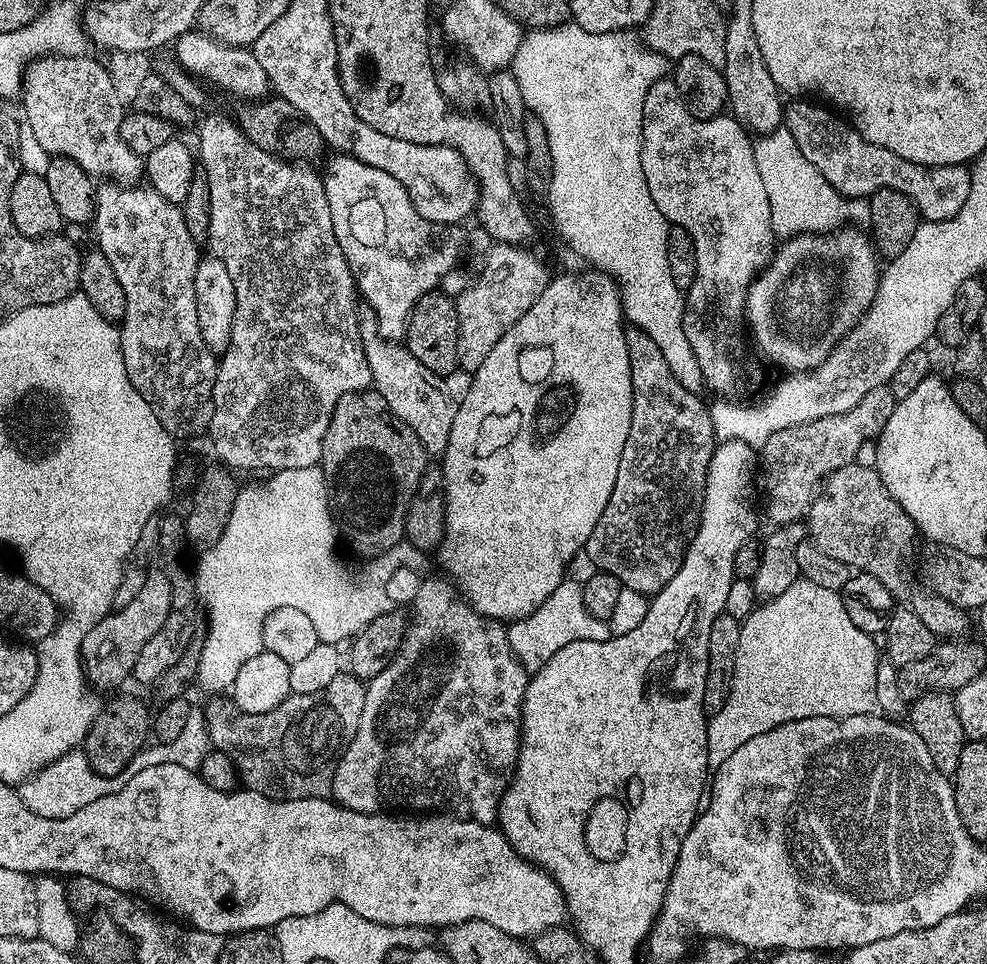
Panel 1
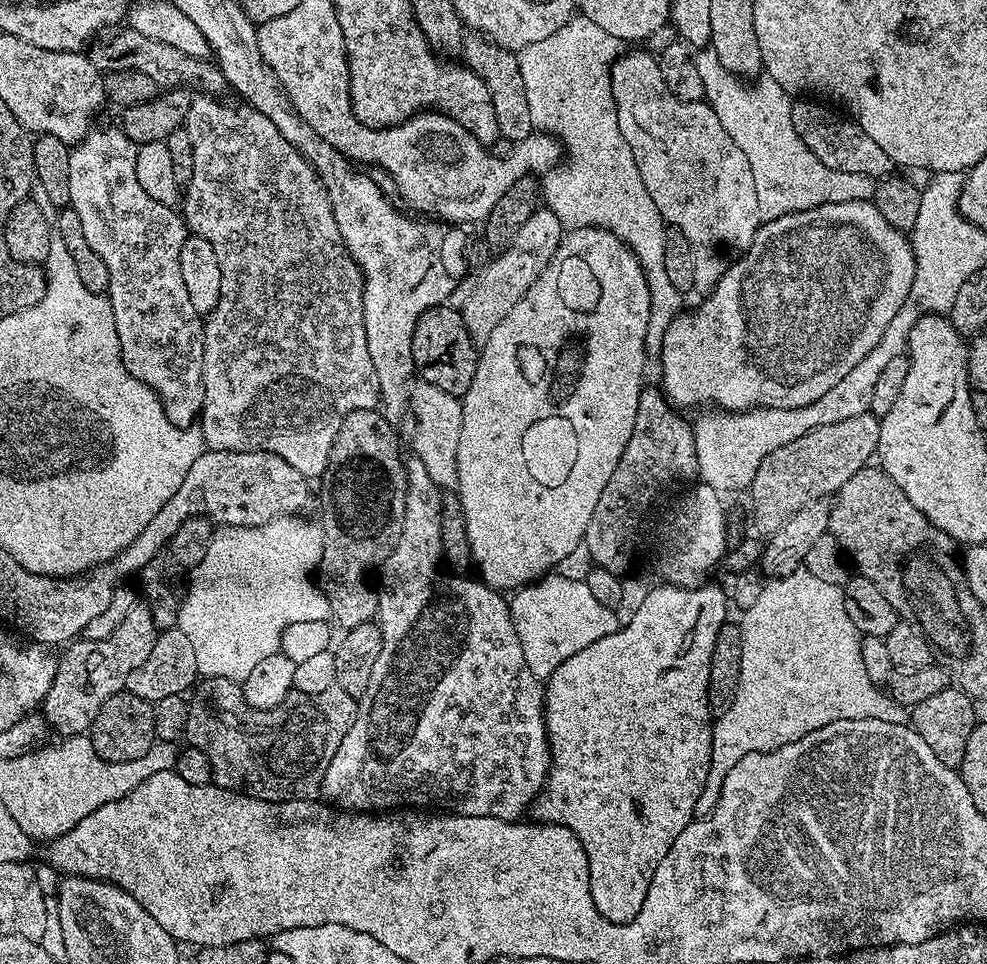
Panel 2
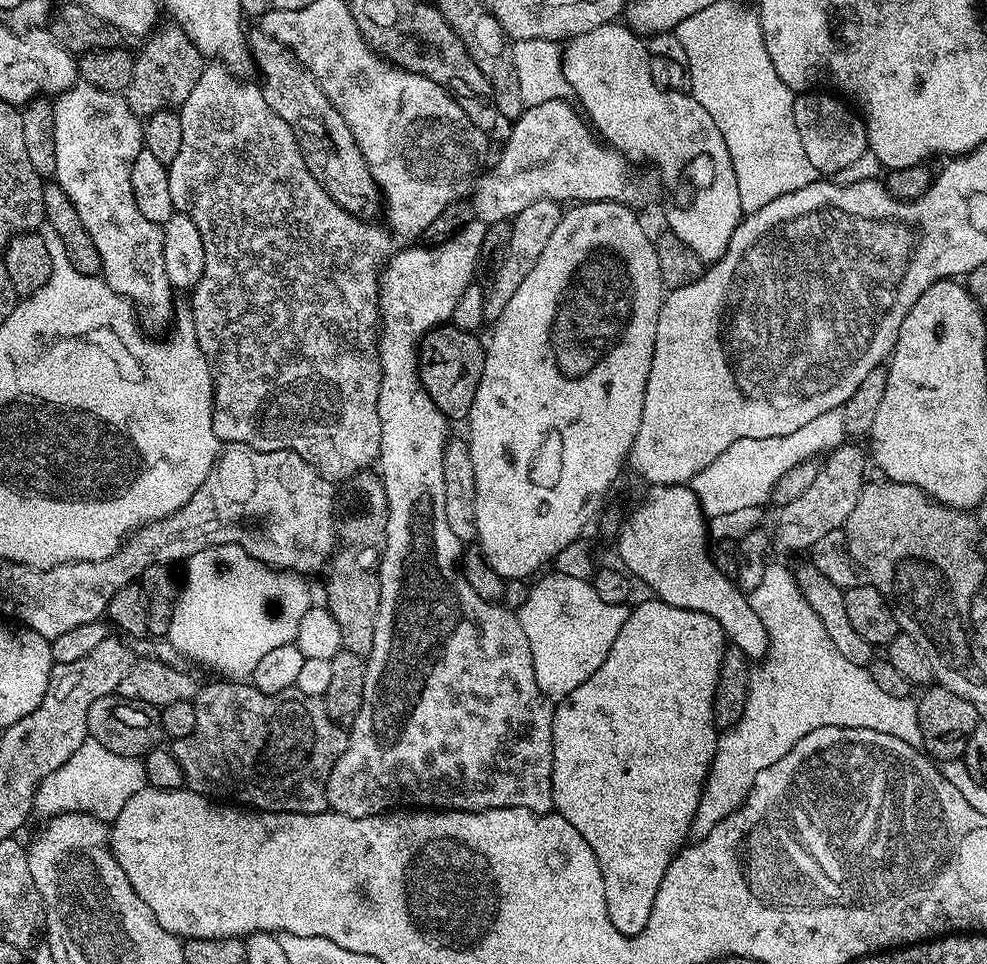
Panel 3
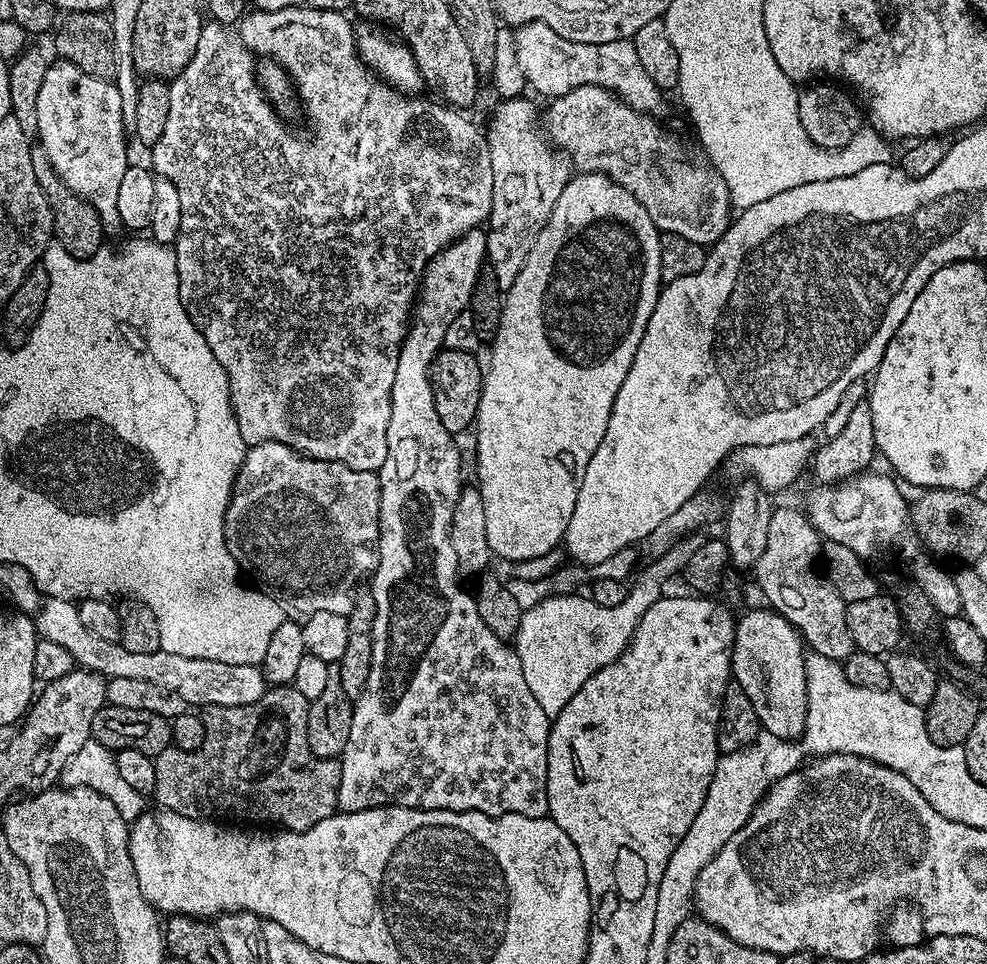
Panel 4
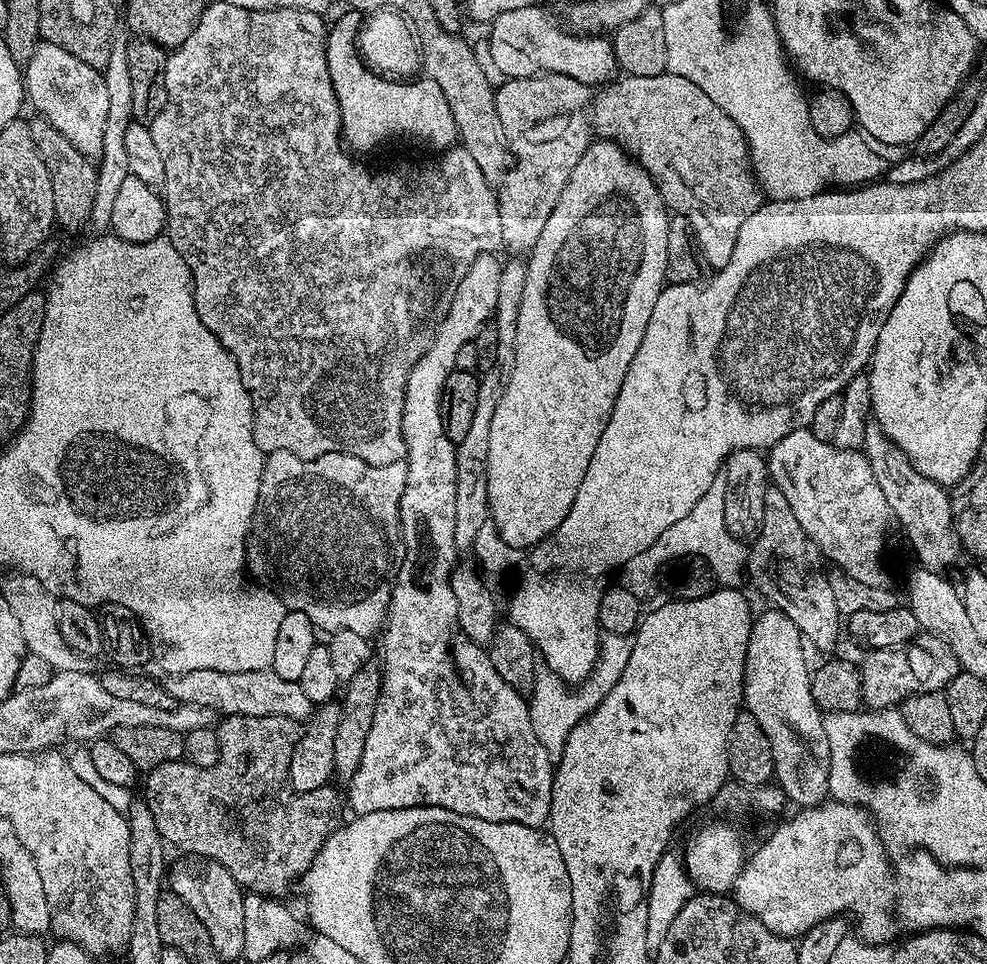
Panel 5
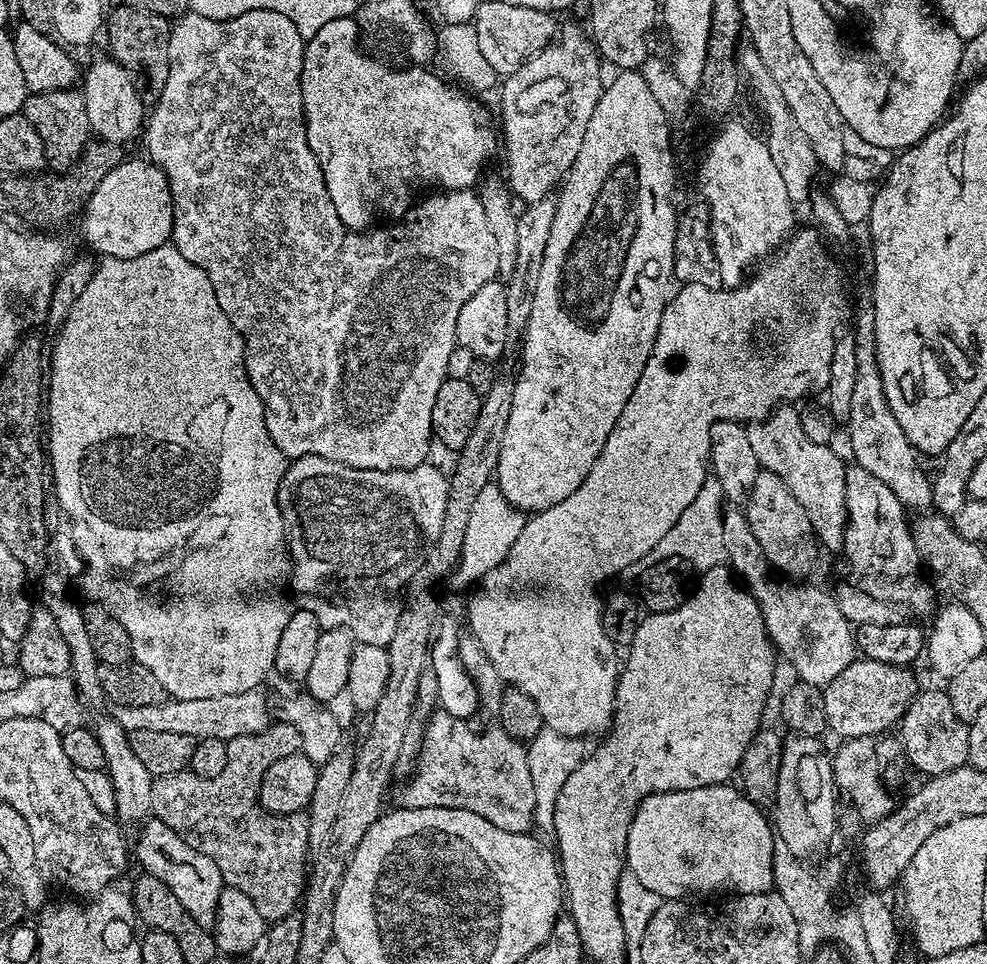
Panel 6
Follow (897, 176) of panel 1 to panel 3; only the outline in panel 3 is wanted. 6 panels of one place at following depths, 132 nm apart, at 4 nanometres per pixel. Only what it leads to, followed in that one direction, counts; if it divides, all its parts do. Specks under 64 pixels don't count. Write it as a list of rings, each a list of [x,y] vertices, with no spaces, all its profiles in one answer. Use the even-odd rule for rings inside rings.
[[[824,90],[801,92],[792,101],[794,126],[798,130],[800,145],[802,150],[806,150],[806,158],[810,158],[810,166],[814,166],[817,173],[835,174],[846,170],[846,166],[869,151],[863,119],[843,102],[845,103],[839,95],[829,94]]]

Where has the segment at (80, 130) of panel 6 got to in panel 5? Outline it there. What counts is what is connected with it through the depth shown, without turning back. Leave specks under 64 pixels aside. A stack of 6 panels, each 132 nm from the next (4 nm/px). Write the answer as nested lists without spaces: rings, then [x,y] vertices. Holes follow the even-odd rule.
[[[39,118],[30,123],[30,134],[34,138],[34,146],[38,146],[38,154],[42,154],[42,162],[46,162],[46,170],[50,170],[50,186],[54,186],[54,214],[57,225],[68,232],[85,231],[89,227],[89,218],[93,209],[97,165],[89,157],[84,156],[50,122]]]

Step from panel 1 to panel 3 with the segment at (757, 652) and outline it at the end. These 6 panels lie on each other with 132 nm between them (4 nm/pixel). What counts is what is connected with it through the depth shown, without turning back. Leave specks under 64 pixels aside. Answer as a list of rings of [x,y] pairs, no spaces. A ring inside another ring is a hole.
[[[776,562],[769,563],[766,574],[762,574],[762,582],[758,590],[748,596],[754,614],[762,620],[768,635],[768,654],[759,661],[760,664],[751,669],[746,694],[746,710],[742,710],[742,718],[733,728],[723,729],[716,741],[716,753],[708,771],[708,781],[704,784],[704,793],[698,802],[698,810],[694,814],[694,822],[690,833],[693,841],[706,838],[718,822],[722,822],[730,814],[740,808],[741,802],[748,797],[754,778],[766,766],[774,766],[778,758],[782,758],[810,730],[818,730],[822,726],[842,726],[843,728],[865,728],[878,730],[882,734],[894,734],[894,738],[902,738],[902,742],[922,745],[922,730],[918,726],[917,701],[909,698],[899,700],[886,694],[877,686],[871,671],[862,666],[854,666],[838,654],[836,644],[830,642],[830,634],[826,634],[826,626],[822,626],[822,618],[814,614],[810,602],[796,585],[793,569],[783,568]]]

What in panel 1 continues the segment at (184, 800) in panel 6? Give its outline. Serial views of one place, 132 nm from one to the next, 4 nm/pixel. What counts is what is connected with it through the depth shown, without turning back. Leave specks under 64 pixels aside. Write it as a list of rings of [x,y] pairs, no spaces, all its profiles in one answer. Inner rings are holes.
[[[341,674],[338,678],[334,678],[334,682],[330,682],[330,686],[326,686],[322,690],[316,691],[315,694],[292,694],[287,696],[285,700],[278,706],[274,706],[274,710],[270,710],[266,714],[246,714],[240,710],[237,704],[232,701],[227,695],[216,694],[211,697],[212,700],[208,705],[202,708],[204,713],[204,721],[208,727],[208,738],[211,747],[218,752],[225,752],[228,757],[234,762],[236,771],[238,773],[238,780],[247,791],[257,792],[271,800],[322,800],[331,793],[332,779],[336,773],[336,761],[344,755],[356,737],[358,730],[358,722],[362,718],[362,706],[366,706],[366,694],[364,689],[366,687],[365,681],[360,680],[351,674]]]

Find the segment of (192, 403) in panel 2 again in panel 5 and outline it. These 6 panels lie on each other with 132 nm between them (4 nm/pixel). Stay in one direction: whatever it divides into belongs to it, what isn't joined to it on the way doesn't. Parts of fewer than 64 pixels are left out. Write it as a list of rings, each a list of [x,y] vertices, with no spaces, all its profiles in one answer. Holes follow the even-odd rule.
[[[41,42],[30,54],[23,69],[24,90],[29,105],[37,108],[39,119],[50,122],[74,150],[89,158],[102,154],[106,114],[110,111],[110,98],[106,91],[104,73],[94,66],[86,66],[74,54],[66,54],[62,46]]]

